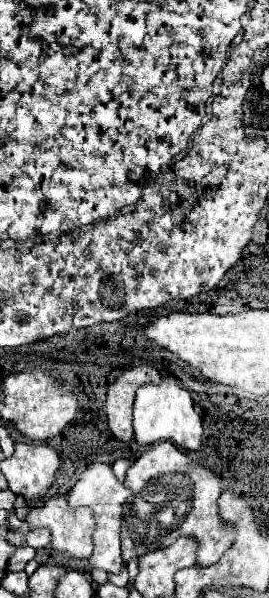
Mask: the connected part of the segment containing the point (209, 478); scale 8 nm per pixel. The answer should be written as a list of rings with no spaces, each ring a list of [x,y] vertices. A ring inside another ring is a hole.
[[[168,441],[156,443],[132,463],[130,473],[126,473],[124,485],[134,491],[130,503],[124,505],[122,515],[120,537],[124,561],[166,547],[180,535],[194,535],[200,541],[198,563],[216,563],[231,547],[232,537],[236,533],[232,533],[232,525],[224,525],[224,521],[220,521],[220,511],[216,503],[222,493],[220,479],[208,465],[194,459],[192,453],[178,449]],[[162,507],[174,509],[174,517],[170,523],[160,523],[156,519],[156,511]],[[162,525],[168,529],[164,535],[158,533]]]

